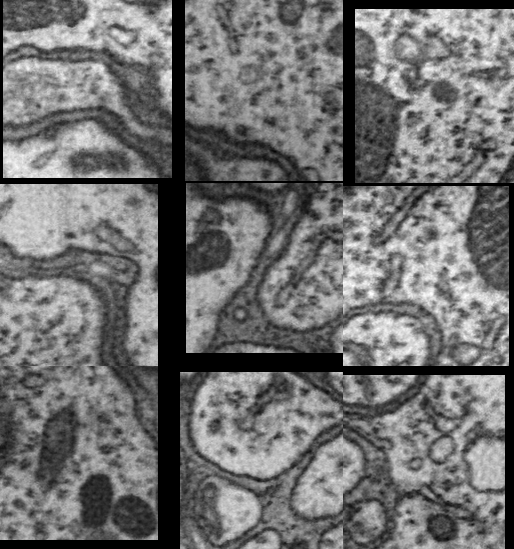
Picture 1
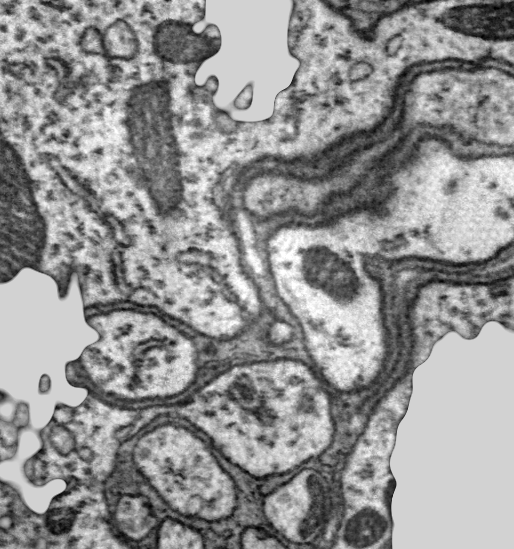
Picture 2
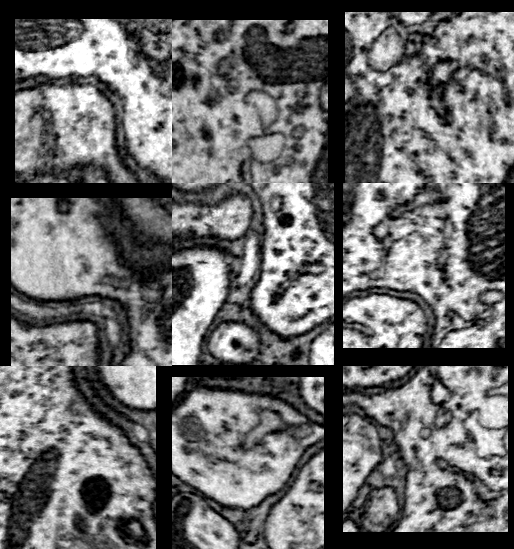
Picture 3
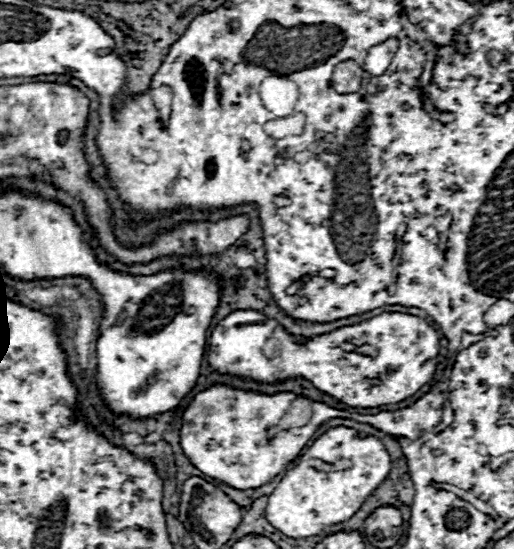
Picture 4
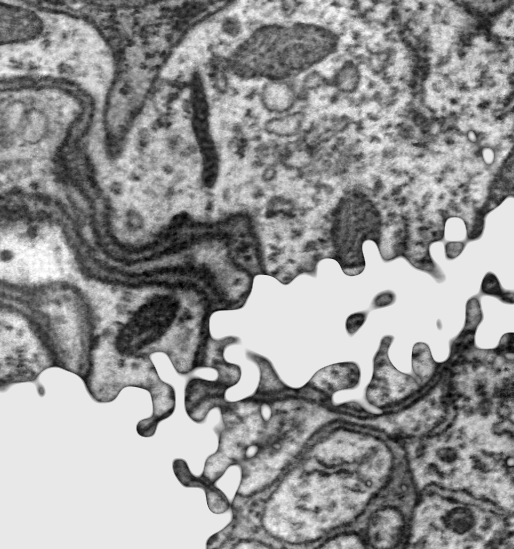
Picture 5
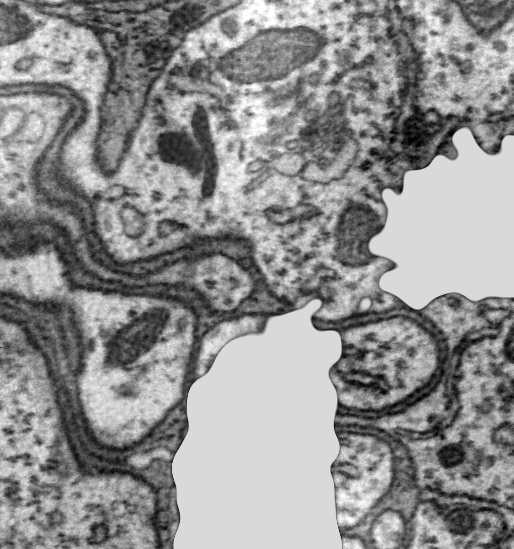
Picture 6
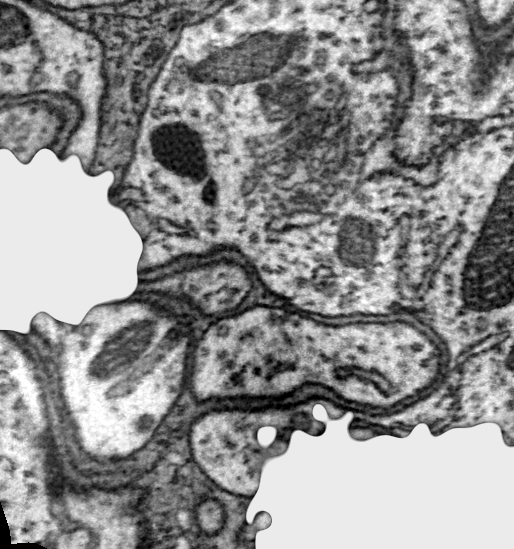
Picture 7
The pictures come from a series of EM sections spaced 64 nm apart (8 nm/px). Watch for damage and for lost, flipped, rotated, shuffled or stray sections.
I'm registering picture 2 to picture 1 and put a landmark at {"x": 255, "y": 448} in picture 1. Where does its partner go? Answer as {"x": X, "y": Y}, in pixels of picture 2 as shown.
{"x": 267, "y": 443}

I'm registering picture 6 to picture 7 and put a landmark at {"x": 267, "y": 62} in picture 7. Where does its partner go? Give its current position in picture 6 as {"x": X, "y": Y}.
{"x": 272, "y": 63}

